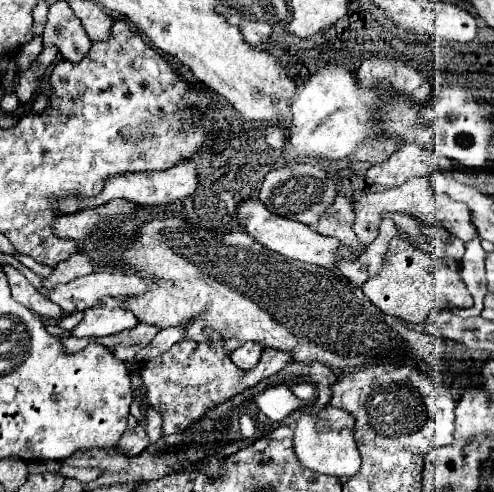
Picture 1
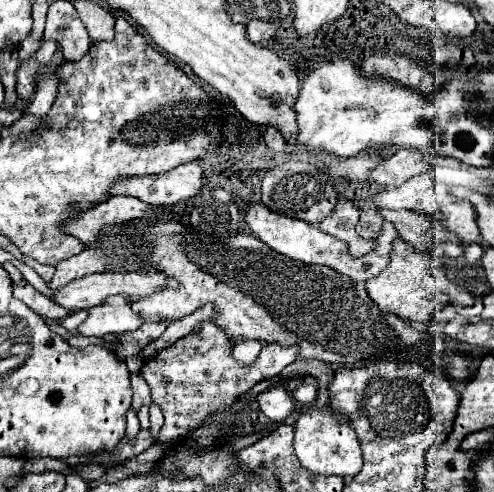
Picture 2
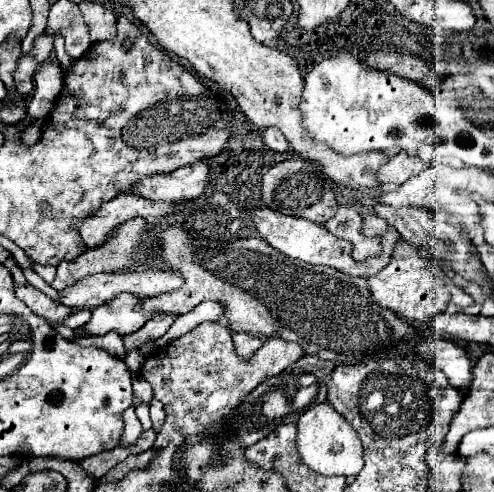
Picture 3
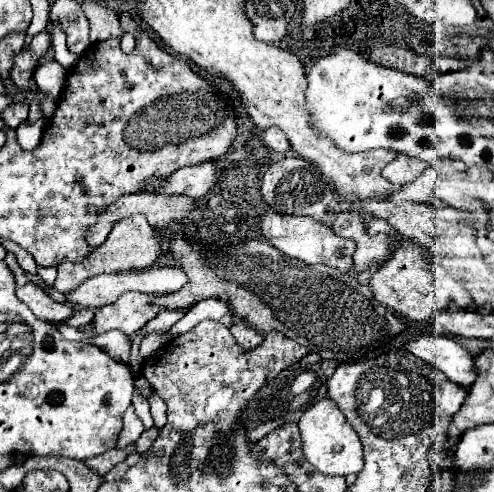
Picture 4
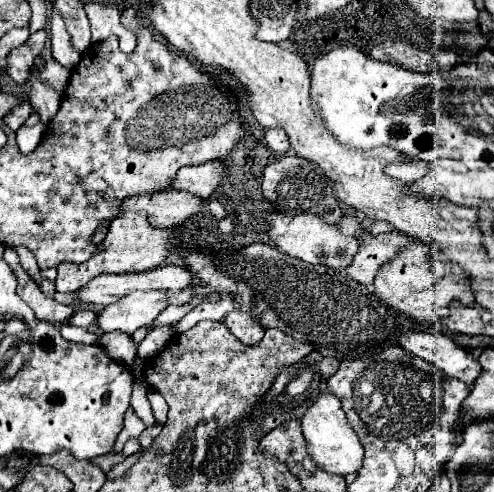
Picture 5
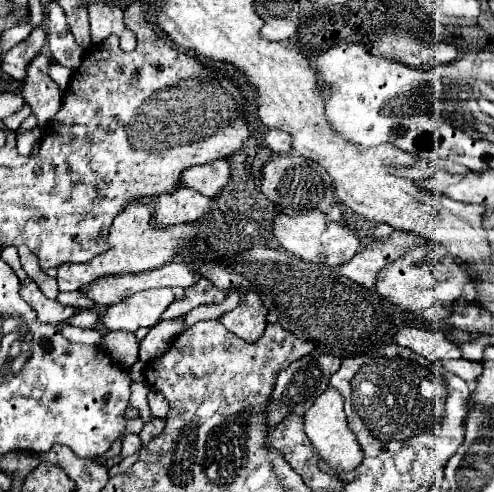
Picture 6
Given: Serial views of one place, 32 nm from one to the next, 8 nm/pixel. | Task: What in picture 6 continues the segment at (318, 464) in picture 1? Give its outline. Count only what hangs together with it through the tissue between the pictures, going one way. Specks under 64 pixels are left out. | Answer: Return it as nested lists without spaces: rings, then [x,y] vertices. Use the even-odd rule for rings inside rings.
[[[334,388],[324,390],[314,400],[312,408],[304,414],[304,432],[306,432],[308,440],[314,446],[314,452],[318,456],[318,460],[326,462],[330,466],[330,470],[334,470],[334,472],[352,472],[354,468],[360,466],[364,454],[362,454],[362,448],[360,448],[356,436],[348,428],[346,414],[342,410],[342,396]]]

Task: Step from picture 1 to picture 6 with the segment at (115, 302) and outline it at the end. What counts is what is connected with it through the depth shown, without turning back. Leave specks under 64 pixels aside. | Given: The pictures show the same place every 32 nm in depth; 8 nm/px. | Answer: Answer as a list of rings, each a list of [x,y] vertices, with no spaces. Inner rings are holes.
[[[172,288],[136,292],[124,298],[122,302],[108,306],[100,322],[106,330],[136,332],[140,326],[152,328],[158,324],[160,314],[164,312],[164,308],[168,308],[172,300],[174,300]]]

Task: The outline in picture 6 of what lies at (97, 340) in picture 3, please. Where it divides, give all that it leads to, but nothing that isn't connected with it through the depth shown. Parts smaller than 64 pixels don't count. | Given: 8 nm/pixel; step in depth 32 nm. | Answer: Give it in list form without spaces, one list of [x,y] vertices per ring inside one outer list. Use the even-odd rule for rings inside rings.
[[[110,332],[104,336],[104,350],[120,366],[130,368],[138,360],[138,340],[130,332]]]

